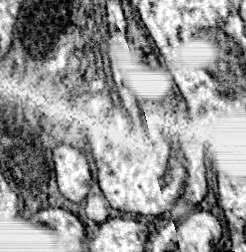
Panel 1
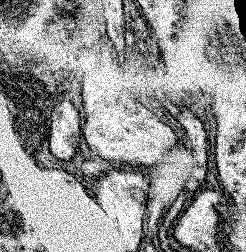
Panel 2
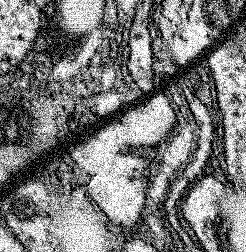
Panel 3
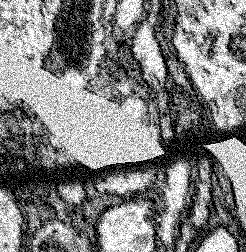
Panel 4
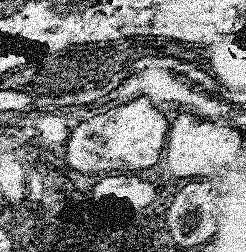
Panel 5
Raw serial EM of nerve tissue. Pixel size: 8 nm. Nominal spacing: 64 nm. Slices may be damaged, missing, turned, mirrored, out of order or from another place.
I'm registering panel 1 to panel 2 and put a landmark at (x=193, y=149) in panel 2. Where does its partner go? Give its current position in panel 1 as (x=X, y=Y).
(x=188, y=161)

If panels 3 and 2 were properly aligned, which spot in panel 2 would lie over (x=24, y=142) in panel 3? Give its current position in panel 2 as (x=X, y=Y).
(x=21, y=96)

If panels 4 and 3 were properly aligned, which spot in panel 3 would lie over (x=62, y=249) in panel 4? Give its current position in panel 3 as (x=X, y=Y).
(x=33, y=205)

